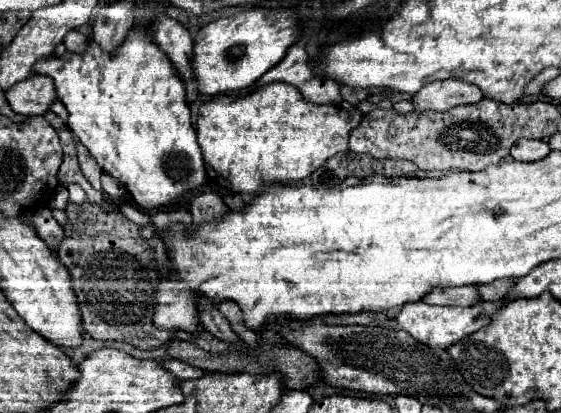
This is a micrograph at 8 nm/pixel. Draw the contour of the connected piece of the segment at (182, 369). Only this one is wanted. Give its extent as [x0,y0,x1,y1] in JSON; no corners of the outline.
[162,360,208,380]

